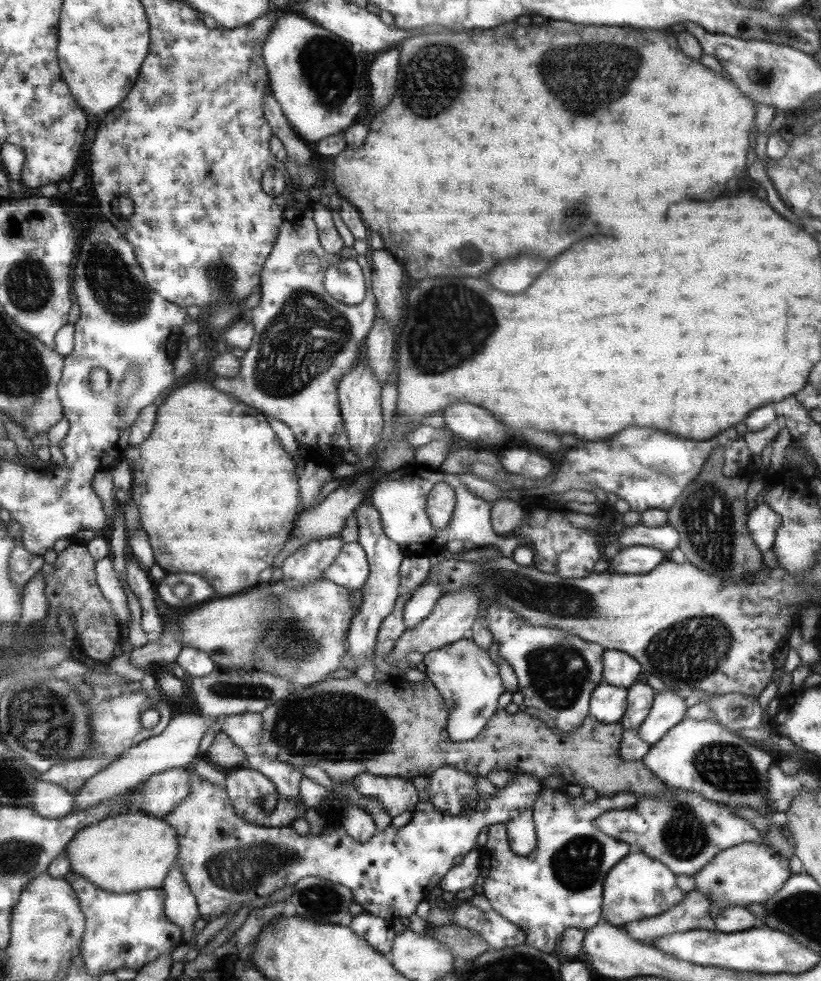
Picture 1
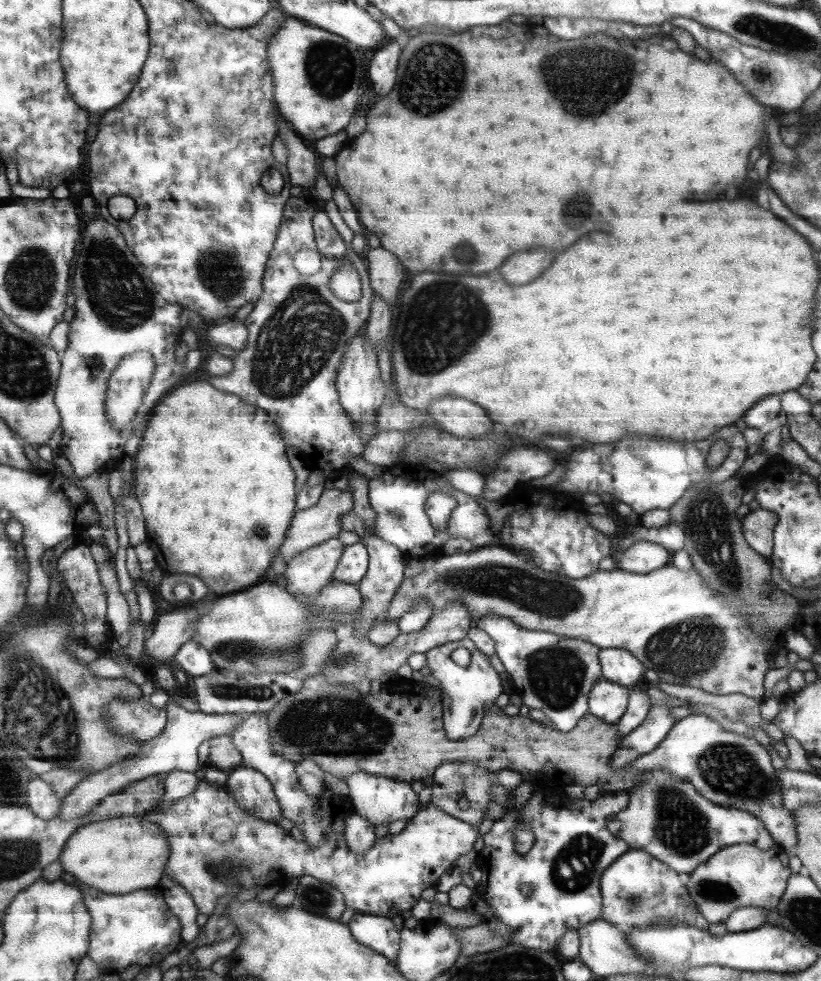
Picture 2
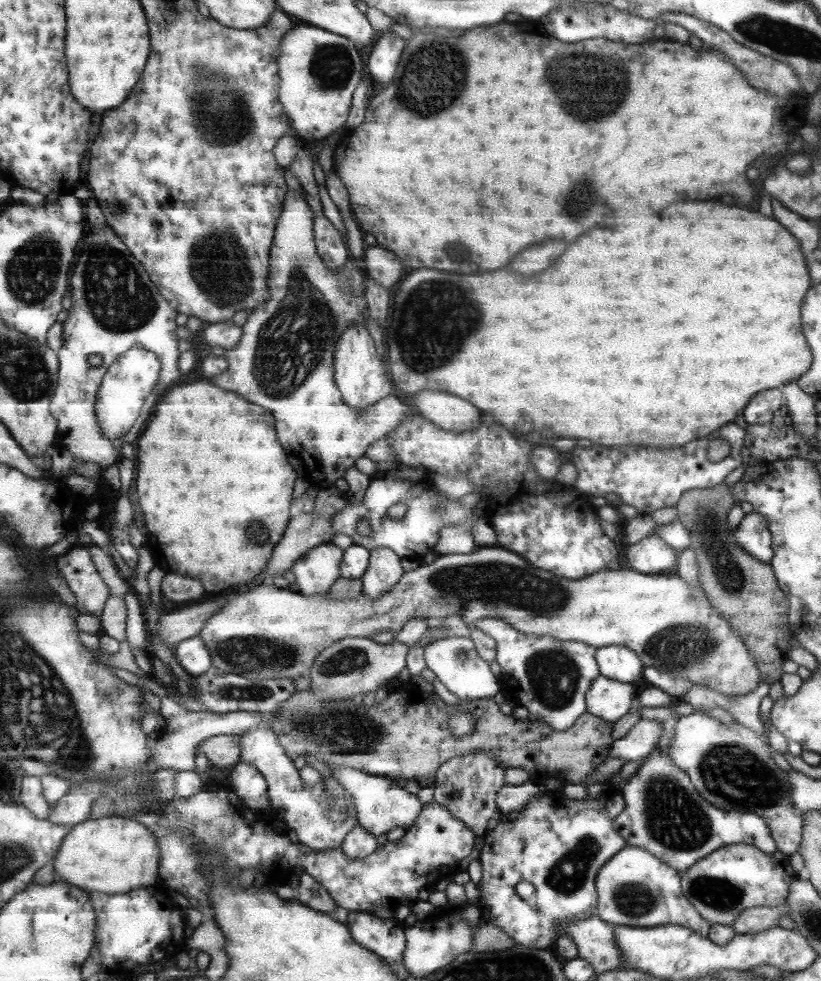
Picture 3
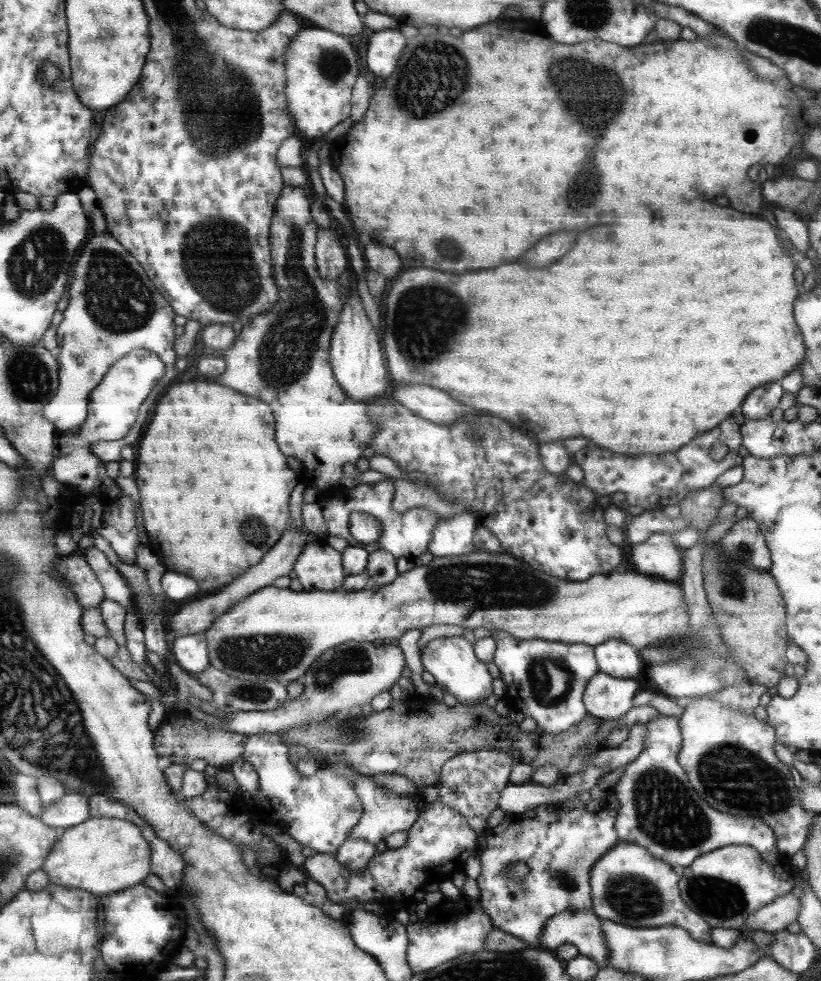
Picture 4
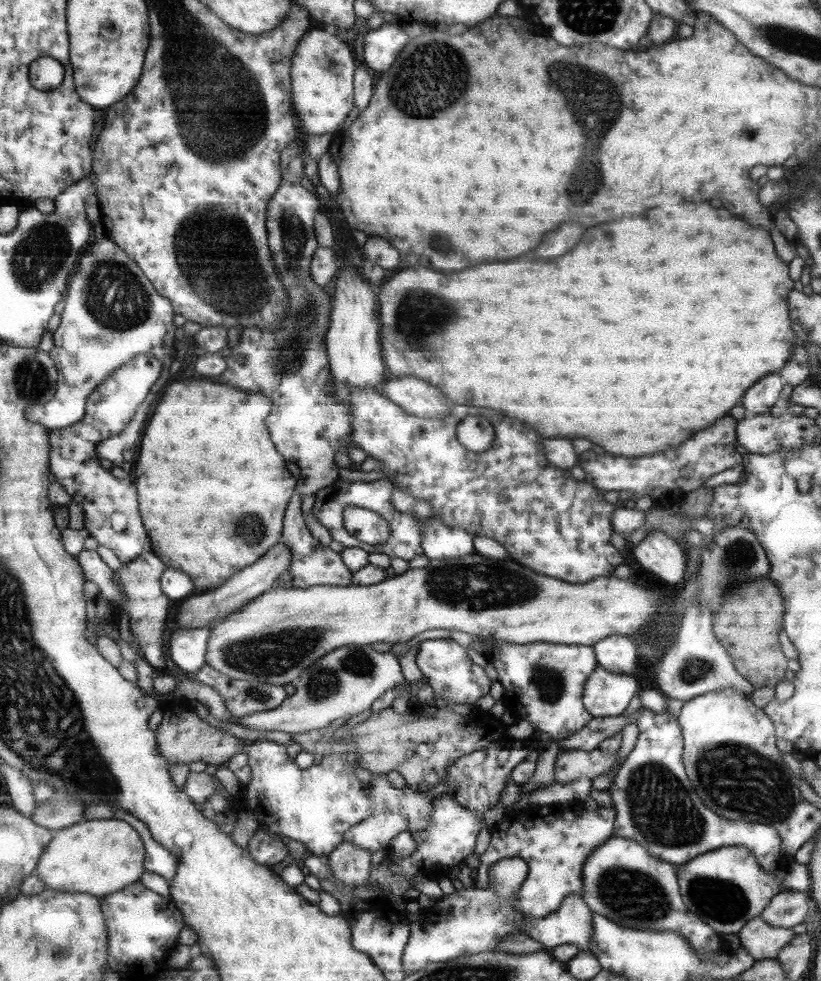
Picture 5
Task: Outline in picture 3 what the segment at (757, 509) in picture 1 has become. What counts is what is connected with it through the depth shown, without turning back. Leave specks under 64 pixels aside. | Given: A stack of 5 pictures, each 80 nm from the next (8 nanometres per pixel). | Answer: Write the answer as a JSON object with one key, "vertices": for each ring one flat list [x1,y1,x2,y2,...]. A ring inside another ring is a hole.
{"vertices":[[746,511,733,528,734,543,755,560,768,564,774,556,766,520,757,512]]}

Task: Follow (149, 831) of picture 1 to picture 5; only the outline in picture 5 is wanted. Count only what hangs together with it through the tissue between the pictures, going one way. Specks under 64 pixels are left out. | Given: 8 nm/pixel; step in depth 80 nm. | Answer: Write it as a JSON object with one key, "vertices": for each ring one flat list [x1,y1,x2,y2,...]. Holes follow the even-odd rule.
{"vertices":[[89,820,57,831,53,842,41,855,36,874,47,889,59,892,87,892,107,896,123,890,143,876,146,846,139,831,123,820]]}

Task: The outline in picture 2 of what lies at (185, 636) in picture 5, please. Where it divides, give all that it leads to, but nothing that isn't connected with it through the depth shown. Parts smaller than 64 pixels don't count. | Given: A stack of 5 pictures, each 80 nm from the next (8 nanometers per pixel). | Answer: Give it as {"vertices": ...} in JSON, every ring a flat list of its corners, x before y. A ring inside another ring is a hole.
{"vertices":[[193,639,184,642,177,649,170,664,174,664,176,668,192,677,203,676,214,668,207,649,198,645]]}

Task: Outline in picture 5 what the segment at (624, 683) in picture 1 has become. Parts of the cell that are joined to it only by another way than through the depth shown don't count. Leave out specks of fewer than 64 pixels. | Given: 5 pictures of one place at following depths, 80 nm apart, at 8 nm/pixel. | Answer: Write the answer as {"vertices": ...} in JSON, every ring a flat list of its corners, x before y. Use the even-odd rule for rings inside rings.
{"vertices":[[619,633,606,636,595,643,594,656,598,666,612,673,631,674,637,660,637,645]]}

